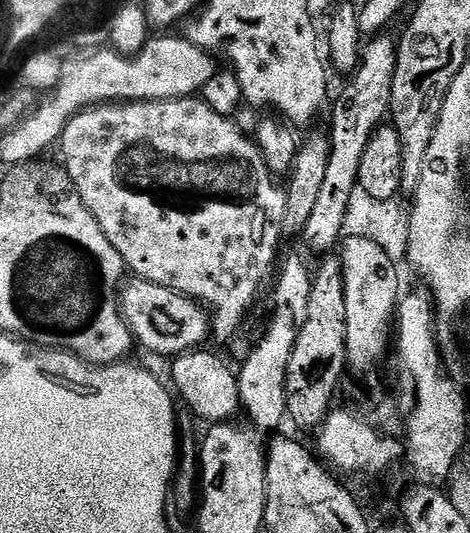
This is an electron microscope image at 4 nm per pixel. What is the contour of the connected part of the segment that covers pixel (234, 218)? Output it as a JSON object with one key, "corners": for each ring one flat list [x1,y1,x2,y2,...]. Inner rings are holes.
{"corners":[[200,97,176,98,175,100,159,100,158,102,127,102,124,104,98,104,74,114,69,119,67,128,61,133,59,151,60,161,71,176,87,212,95,216,99,228,103,228,103,236,111,240,115,252,123,256,126,267,136,277,146,278,155,284,163,284,163,288,171,288,175,292,194,298,196,302,204,304,211,311,212,341,229,342,241,330,261,285,270,277,277,258,277,245,283,239,283,208,285,207,285,191,279,185,278,179,264,162,264,156,256,141,250,135,244,134,236,127,232,117,215,112]]}

